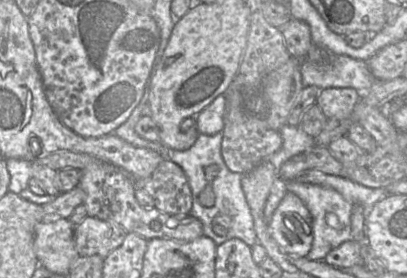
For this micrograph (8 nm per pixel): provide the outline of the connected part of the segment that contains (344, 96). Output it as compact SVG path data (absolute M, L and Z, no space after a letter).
M328 88L320 90L316 105L327 119L346 119L359 99L360 92L353 88Z

